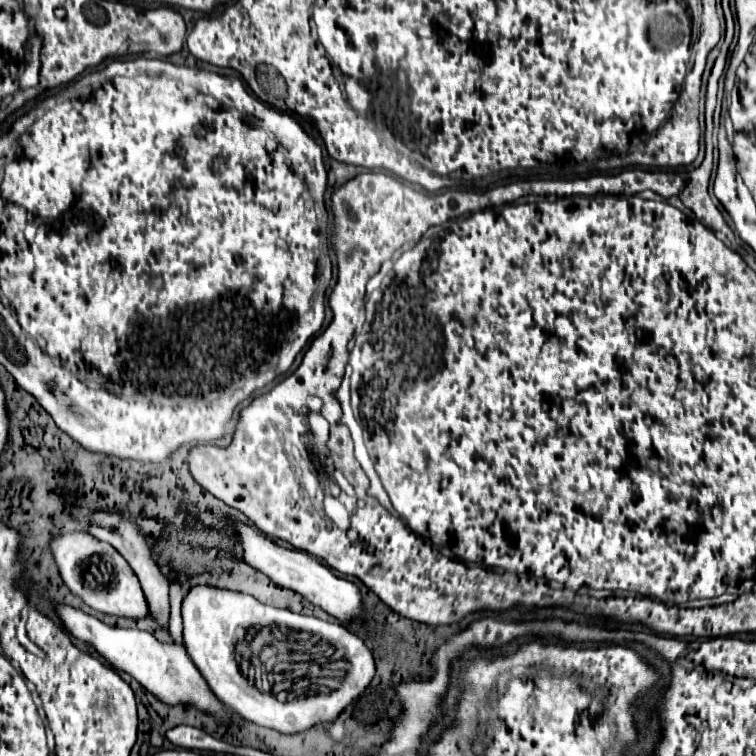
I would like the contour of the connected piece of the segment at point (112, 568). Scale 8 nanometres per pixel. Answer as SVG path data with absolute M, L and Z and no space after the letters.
M86 532L56 534L56 538L52 538L50 544L52 544L50 550L54 554L54 560L64 584L74 596L82 598L86 606L102 614L114 614L114 616L130 618L130 620L146 618L150 614L148 602L144 598L144 592L140 588L136 574L132 572L124 556L114 546Z

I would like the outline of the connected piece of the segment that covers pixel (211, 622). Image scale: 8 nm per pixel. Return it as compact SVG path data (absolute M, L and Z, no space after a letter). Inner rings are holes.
M192 586L188 594L182 600L182 618L184 618L184 648L188 650L188 656L204 674L208 686L224 702L230 710L240 714L244 720L254 722L264 728L278 730L282 734L300 734L316 724L324 722L336 722L338 716L346 710L346 706L354 704L364 690L370 686L376 666L374 666L374 656L368 650L368 646L358 638L356 634L348 632L340 624L328 624L320 618L314 616L302 616L302 614L292 614L290 610L280 610L266 606L252 598L250 594L218 588L218 586ZM240 624L254 624L254 626L264 626L264 624L306 624L306 632L314 632L322 636L324 640L332 642L338 646L338 650L346 650L346 662L350 664L350 670L346 674L346 680L342 686L330 694L316 694L308 698L294 698L288 702L276 700L274 694L270 692L260 692L258 688L250 686L248 680L242 676L236 658L234 658L234 646L236 646L236 632L240 632Z

